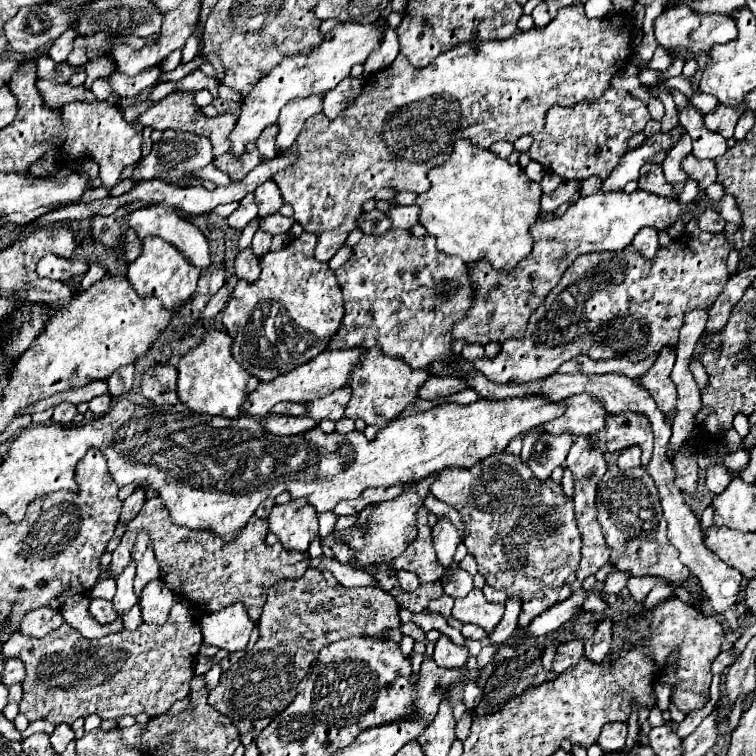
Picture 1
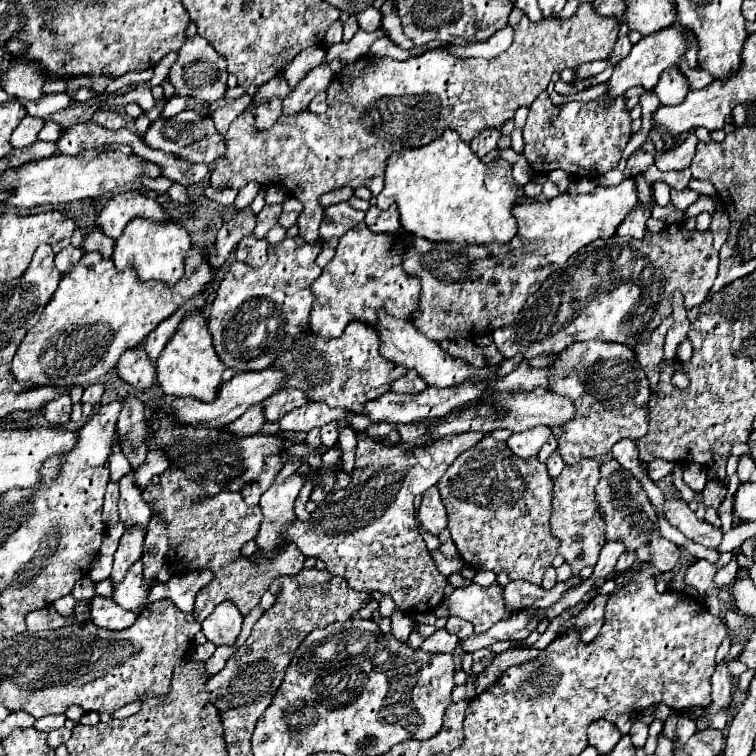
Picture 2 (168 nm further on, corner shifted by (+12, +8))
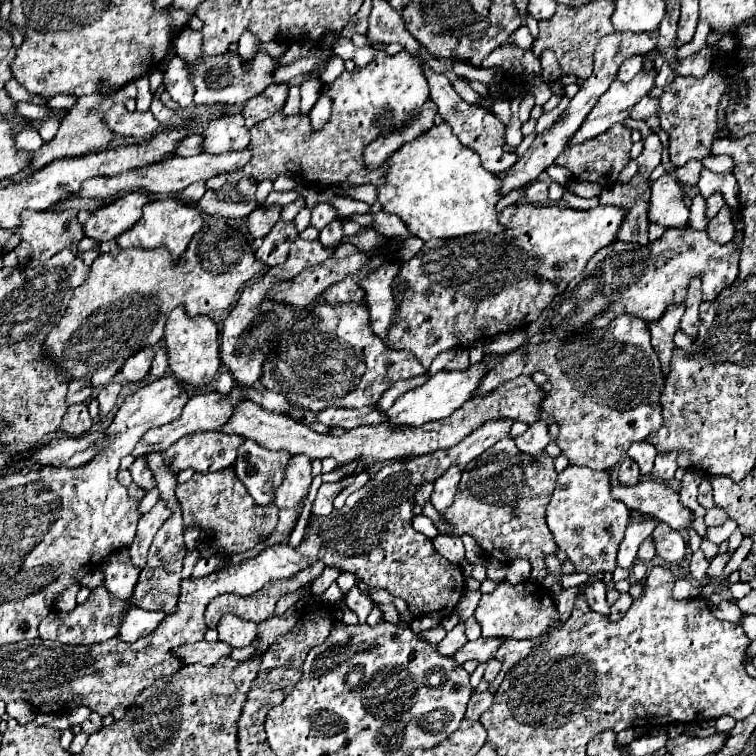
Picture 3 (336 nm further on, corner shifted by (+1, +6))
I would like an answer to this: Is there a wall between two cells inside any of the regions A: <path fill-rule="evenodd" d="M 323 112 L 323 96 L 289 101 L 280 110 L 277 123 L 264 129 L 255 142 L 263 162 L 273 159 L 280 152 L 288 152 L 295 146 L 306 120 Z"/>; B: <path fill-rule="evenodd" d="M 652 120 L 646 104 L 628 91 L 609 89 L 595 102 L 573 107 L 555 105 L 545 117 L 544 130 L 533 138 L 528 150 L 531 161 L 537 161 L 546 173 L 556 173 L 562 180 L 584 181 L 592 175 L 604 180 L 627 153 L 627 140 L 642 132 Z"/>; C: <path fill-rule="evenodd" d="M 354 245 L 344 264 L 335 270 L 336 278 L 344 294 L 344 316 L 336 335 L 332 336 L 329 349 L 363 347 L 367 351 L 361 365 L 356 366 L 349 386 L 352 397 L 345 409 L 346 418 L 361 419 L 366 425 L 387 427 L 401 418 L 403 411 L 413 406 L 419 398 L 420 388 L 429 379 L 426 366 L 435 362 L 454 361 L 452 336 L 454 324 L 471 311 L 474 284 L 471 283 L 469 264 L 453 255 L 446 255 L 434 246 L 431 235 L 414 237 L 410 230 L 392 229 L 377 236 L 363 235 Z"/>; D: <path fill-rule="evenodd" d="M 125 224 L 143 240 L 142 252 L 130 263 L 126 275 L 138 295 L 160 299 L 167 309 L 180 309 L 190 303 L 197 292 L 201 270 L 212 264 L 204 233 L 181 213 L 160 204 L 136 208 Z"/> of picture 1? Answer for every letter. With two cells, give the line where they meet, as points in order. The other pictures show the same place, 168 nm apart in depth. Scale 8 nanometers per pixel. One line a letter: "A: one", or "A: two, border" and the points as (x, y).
A: two, border (276, 124), (277, 131), (274, 135), (274, 145), (277, 153)
B: one
C: two, border (367, 349), (377, 346), (385, 354), (398, 356), (410, 366), (424, 369)
D: two, border (142, 239), (146, 236), (159, 236), (163, 238), (200, 270)

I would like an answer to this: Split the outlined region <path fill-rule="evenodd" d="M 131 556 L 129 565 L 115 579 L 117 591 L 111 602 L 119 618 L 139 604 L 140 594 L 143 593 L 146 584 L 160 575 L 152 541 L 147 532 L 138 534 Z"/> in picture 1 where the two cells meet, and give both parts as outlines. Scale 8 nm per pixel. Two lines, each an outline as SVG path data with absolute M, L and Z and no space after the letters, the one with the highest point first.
M140 532L132 548L132 560L136 563L133 591L137 597L143 593L146 584L159 578L160 568L155 559L152 541L147 532Z
M131 560L129 565L124 568L124 571L115 579L117 591L111 602L119 618L139 604L139 597L133 591L136 568L136 563Z

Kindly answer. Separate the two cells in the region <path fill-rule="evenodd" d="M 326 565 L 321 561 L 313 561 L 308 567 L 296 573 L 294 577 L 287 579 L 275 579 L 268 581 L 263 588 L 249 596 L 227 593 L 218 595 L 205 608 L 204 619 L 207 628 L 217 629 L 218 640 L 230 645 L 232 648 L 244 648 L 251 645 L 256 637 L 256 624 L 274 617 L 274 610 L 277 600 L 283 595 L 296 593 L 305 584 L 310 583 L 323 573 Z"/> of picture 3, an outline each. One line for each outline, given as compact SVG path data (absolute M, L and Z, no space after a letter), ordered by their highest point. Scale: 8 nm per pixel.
M313 561L308 567L296 573L294 577L287 579L275 579L268 581L263 588L259 588L256 593L252 593L249 596L236 595L235 593L227 593L218 595L205 608L204 619L207 628L216 629L218 621L220 621L221 616L226 615L227 613L232 613L236 617L246 621L252 621L255 624L261 623L261 621L266 621L269 618L274 617L274 610L277 600L283 595L288 595L290 593L296 593L300 588L304 587L305 584L310 583L323 573L323 569L326 568L326 565L321 561Z
M232 613L221 616L216 629L218 640L232 648L247 647L256 637L256 624L240 619Z

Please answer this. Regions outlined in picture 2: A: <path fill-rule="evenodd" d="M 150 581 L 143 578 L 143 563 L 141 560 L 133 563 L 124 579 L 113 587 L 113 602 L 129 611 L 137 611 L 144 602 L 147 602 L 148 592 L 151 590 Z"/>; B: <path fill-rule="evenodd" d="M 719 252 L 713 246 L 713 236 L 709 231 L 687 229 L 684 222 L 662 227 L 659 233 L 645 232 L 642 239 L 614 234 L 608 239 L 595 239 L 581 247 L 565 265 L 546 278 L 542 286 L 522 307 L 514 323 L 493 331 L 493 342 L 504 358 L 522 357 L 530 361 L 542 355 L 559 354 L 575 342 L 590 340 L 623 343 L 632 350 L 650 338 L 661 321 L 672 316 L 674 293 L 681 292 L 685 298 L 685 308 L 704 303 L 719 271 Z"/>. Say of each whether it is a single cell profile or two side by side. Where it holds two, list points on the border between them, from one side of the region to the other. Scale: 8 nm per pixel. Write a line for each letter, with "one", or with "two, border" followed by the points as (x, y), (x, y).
A: one
B: one

